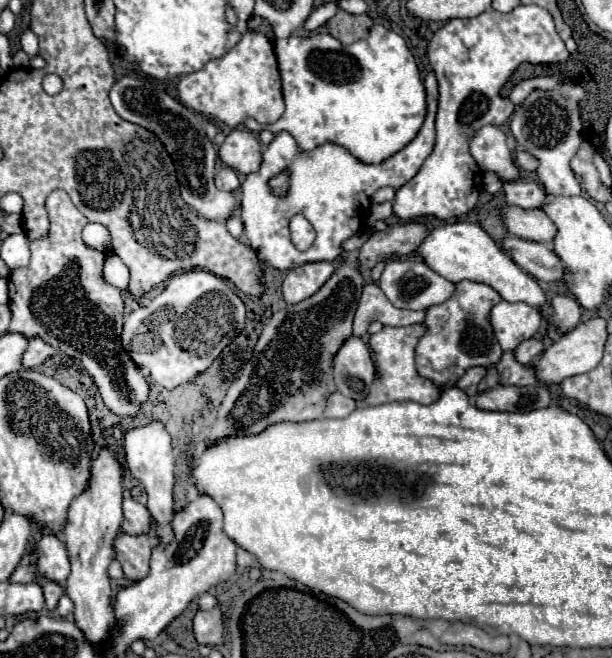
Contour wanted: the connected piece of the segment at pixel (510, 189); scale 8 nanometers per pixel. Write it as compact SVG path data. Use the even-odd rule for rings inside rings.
M504 182L504 196L508 206L540 208L546 192L536 182Z

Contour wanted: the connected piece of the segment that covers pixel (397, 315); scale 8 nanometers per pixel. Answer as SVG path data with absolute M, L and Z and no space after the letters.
M370 282L364 286L362 298L358 302L358 310L354 314L354 336L364 336L370 322L378 320L384 326L410 326L422 322L426 318L426 310L400 310L388 302L378 284Z

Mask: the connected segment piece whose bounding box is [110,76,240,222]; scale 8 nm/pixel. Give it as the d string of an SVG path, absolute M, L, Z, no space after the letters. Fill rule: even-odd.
M122 76L120 80L116 80L116 84L110 90L110 100L120 118L148 128L162 140L162 144L166 146L166 150L174 160L184 202L192 206L202 218L226 222L232 216L232 212L240 208L232 192L224 192L214 186L218 156L212 142L204 134L198 116L192 114L192 110L182 106L178 100L170 98L166 92L154 88L146 78L132 78L132 76Z

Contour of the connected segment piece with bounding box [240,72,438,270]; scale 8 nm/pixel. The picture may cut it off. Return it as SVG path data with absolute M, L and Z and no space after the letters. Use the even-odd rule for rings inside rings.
M434 72L426 74L424 86L426 86L428 114L426 114L422 130L408 146L404 146L400 152L396 152L394 156L390 156L388 160L380 164L362 164L346 148L336 144L322 144L310 152L300 152L294 138L288 132L280 132L274 136L274 140L266 146L262 154L264 162L260 170L254 174L248 174L240 186L244 234L248 236L250 246L258 250L258 258L262 262L268 262L270 266L278 270L290 270L290 268L296 268L296 264L336 260L342 252L340 248L342 242L362 228L358 224L364 220L368 212L368 198L384 186L392 186L398 190L410 178L416 176L422 162L430 156L434 148L434 136L436 136L434 118L438 110L438 82ZM280 170L290 172L290 192L284 198L274 196L268 188L268 178ZM294 214L304 214L306 220L316 230L314 244L304 252L300 252L290 240L288 222Z

